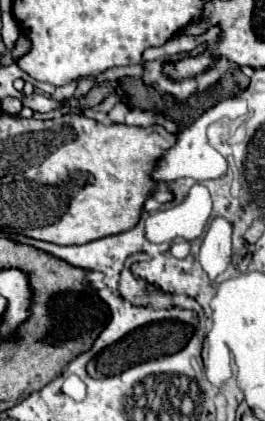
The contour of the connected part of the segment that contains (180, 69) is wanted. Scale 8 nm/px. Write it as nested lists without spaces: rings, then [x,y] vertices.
[[[200,55],[200,57],[186,57],[174,65],[166,65],[164,67],[164,73],[170,75],[172,79],[176,81],[182,81],[182,79],[188,79],[188,77],[194,77],[198,73],[202,73],[208,65],[208,61],[212,59],[212,55]]]

